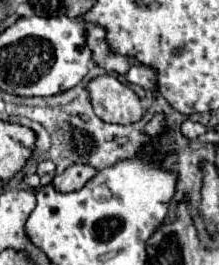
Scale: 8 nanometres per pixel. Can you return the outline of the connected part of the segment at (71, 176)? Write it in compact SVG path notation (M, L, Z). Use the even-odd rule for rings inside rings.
M71 165L61 175L53 177L53 187L61 193L73 193L79 191L93 175L95 169L91 165Z

